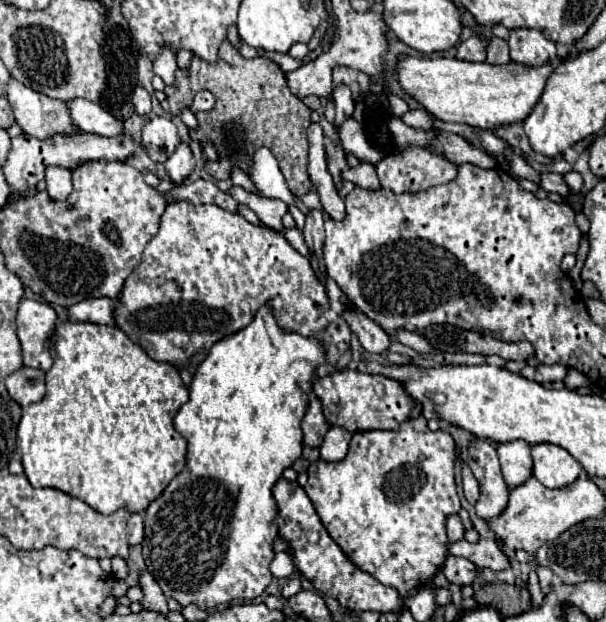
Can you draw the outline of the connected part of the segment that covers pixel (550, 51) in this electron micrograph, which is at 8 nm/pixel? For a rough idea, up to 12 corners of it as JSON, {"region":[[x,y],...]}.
{"region":[[511,30],[511,60],[541,66],[557,46],[539,30]]}

